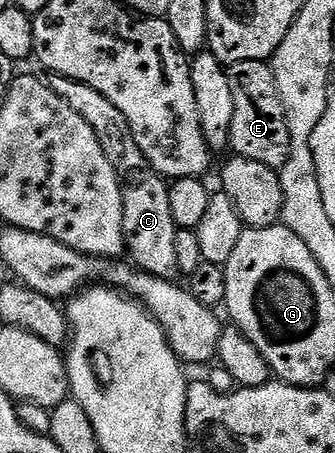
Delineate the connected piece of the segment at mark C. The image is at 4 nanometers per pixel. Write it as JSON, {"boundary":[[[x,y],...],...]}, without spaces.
{"boundary":[[[58,75],[50,78],[51,89],[93,127],[93,135],[97,135],[97,143],[101,143],[101,151],[105,151],[105,159],[113,163],[115,174],[119,176],[119,186],[123,192],[123,230],[127,240],[127,253],[134,268],[153,275],[157,279],[178,282],[181,274],[177,267],[177,247],[175,246],[176,227],[173,223],[173,210],[169,208],[169,185],[149,163],[149,159],[137,147],[133,139],[133,131],[129,131],[129,123],[125,123],[125,115],[101,95],[101,91],[93,91],[85,83],[77,83],[68,77]]]}

